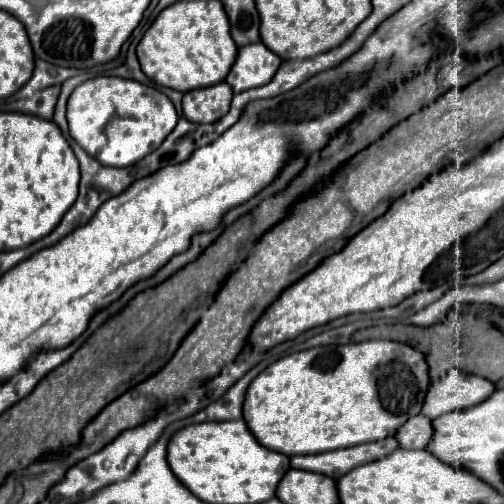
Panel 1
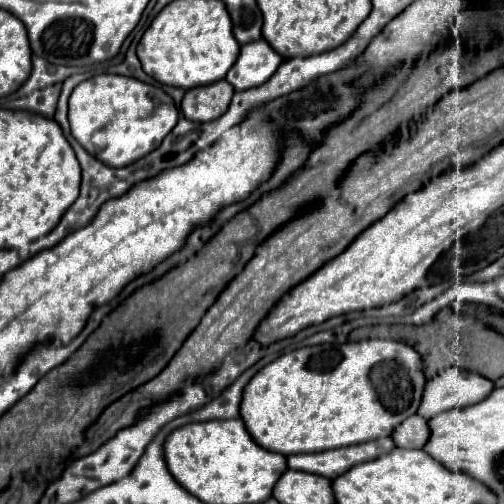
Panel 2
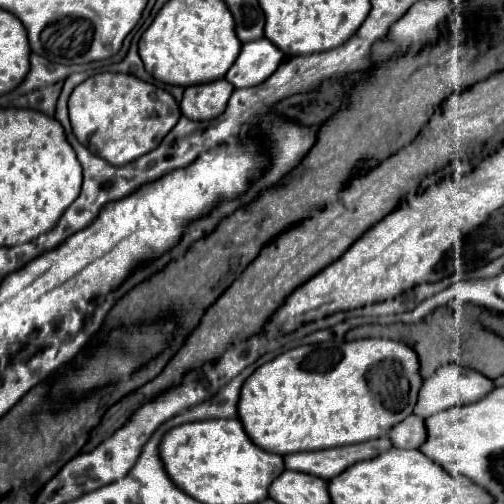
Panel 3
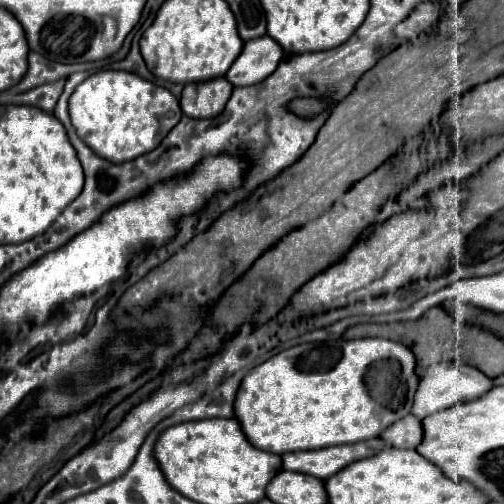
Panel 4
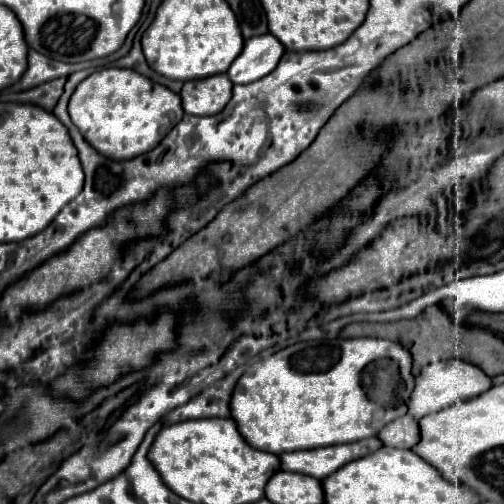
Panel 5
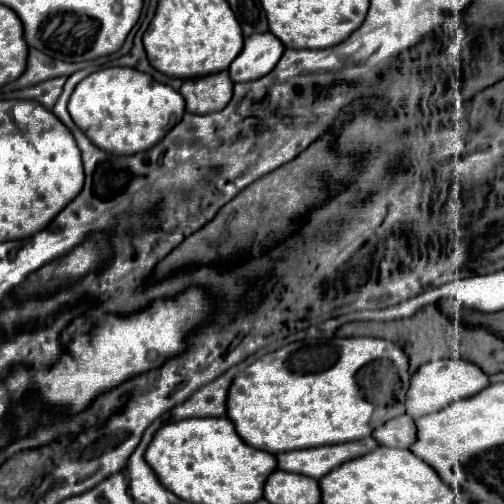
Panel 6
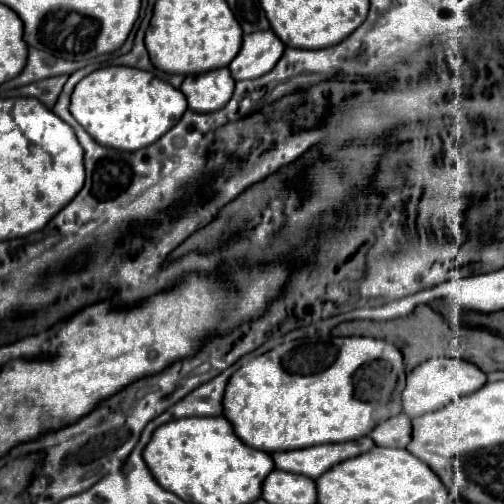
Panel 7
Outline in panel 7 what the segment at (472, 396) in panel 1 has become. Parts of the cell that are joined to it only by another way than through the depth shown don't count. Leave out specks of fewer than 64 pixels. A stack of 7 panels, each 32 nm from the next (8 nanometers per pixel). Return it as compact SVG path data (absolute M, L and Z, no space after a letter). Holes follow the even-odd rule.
M450 356L424 360L412 372L408 372L408 384L404 386L404 392L402 392L404 414L410 416L410 418L416 418L416 416L422 416L426 412L440 410L448 402L452 402L460 396L472 394L478 388L482 388L484 384L486 384L486 374L478 366L474 366L466 360L450 358Z

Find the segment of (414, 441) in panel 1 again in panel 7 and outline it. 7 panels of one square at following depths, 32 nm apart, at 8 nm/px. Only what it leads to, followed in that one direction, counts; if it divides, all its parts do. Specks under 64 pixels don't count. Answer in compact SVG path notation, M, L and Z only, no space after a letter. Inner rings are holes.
M406 414L392 416L384 420L384 424L378 424L368 434L376 446L390 446L390 448L406 448L412 438L412 424Z

